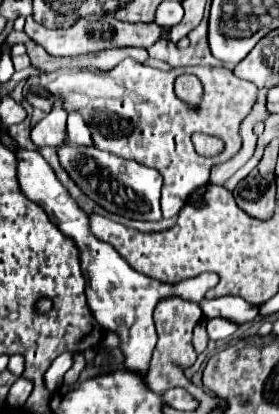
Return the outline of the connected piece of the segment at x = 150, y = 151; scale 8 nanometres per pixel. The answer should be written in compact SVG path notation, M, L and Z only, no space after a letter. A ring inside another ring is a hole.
M124 59L122 63L118 63L112 71L90 71L90 69L82 69L82 71L72 71L72 69L58 69L54 73L40 73L34 75L30 79L26 79L24 85L24 97L26 101L34 107L40 109L44 113L50 113L54 103L58 99L64 101L64 111L72 113L78 111L84 121L88 123L90 131L92 131L92 141L94 147L110 151L118 157L124 159L134 159L146 167L154 167L156 171L162 173L164 177L164 187L162 187L162 197L160 197L160 205L162 205L162 217L176 217L180 207L188 201L188 197L192 195L192 191L204 187L210 179L210 167L216 163L222 163L226 159L230 159L238 149L240 149L240 123L244 121L244 117L252 111L252 107L256 105L258 99L258 89L254 83L242 81L238 79L230 69L226 67L176 67L176 69L152 69L148 65L142 65L134 59ZM182 73L192 73L196 75L202 85L204 85L204 97L202 97L202 105L200 109L190 109L186 103L182 103L176 93L174 93L174 81L178 75ZM194 131L208 131L208 135L220 137L224 141L224 149L222 153L214 155L214 157L202 157L194 151L192 145L192 133Z

